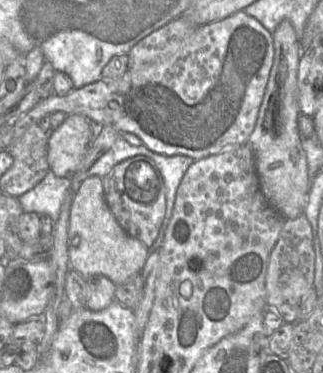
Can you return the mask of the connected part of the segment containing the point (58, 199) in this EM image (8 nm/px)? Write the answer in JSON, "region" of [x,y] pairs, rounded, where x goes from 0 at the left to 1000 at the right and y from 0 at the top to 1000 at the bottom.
{"region":[[[152,458],[124,491],[68,520],[59,539],[74,571],[149,576],[170,601],[214,515],[220,515],[220,480],[176,475]]]}

